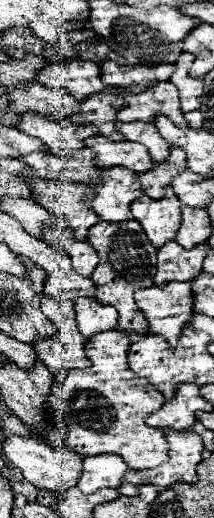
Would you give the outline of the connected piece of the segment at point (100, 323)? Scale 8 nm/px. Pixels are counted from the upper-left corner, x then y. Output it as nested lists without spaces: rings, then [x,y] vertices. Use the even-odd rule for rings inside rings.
[[[78,296],[74,300],[78,330],[84,338],[90,338],[104,330],[114,330],[118,326],[118,312],[114,306],[98,302],[94,296]]]

